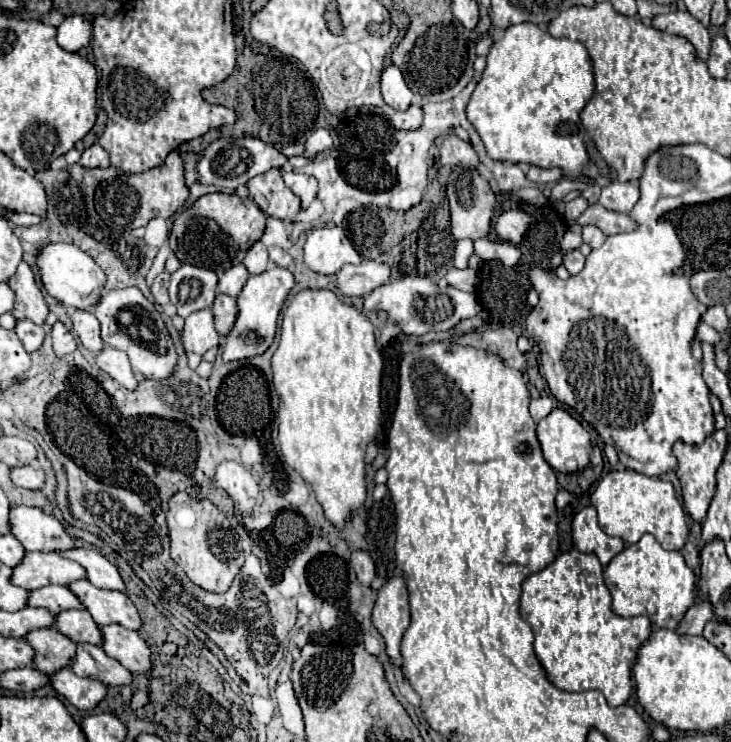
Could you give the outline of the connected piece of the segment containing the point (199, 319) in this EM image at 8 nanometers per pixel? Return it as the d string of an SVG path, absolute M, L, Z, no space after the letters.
M198 310L186 318L184 330L180 334L184 350L204 354L210 348L218 348L220 336L214 330L214 316L210 310Z

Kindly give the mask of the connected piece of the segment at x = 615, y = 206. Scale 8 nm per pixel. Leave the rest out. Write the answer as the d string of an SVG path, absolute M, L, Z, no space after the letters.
M610 182L602 188L600 204L608 210L616 212L630 212L640 198L640 188L636 182Z

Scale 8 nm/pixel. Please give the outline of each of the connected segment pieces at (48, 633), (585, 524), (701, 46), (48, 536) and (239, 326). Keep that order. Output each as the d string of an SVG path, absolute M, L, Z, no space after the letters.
M32 630L24 638L34 646L34 668L44 674L52 674L70 664L76 644L62 636L58 630Z
M588 506L580 510L572 520L572 540L580 552L592 552L598 556L600 564L606 568L610 560L620 554L626 544L616 536L606 536L598 524L596 508Z
M674 10L674 12L668 12L668 14L658 14L658 16L652 18L652 26L656 30L666 32L666 34L686 38L696 48L696 54L702 60L708 60L710 34L690 12Z
M16 506L10 510L10 534L24 546L26 552L68 550L74 540L64 532L62 524L44 514L40 508Z
M270 266L266 272L248 278L246 286L242 288L242 292L236 298L238 318L222 346L222 362L236 362L236 360L260 356L270 348L274 334L276 334L278 314L280 314L282 304L284 304L288 292L292 290L292 286L294 286L292 272L286 268L280 268L280 266Z

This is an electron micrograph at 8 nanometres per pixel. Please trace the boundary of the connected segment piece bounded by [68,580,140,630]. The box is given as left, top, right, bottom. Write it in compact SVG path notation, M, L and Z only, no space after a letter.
M78 580L68 584L74 596L82 602L82 606L92 614L94 622L104 624L120 624L130 630L140 628L140 616L124 592L102 590L92 586L88 580Z

